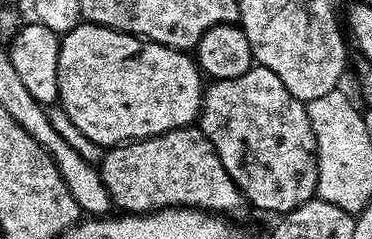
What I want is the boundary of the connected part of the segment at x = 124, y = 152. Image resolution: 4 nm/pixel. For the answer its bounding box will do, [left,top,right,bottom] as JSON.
[97,125,245,216]

